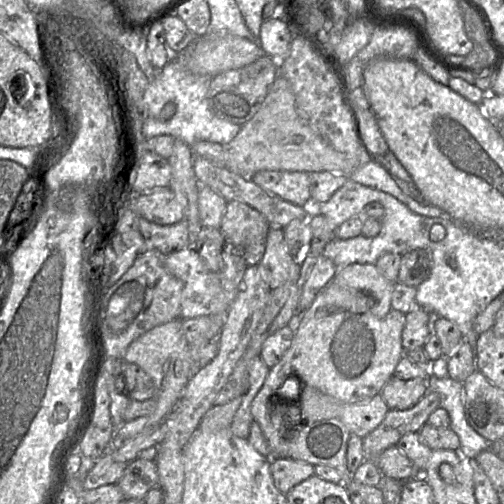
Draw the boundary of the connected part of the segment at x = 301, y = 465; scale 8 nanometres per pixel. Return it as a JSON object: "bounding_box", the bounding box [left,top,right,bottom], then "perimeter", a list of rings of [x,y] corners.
{"bounding_box":[270,457,314,493],"perimeter":[[[272,457],[270,473],[276,488],[288,493],[294,486],[314,475],[312,464],[284,457]]]}

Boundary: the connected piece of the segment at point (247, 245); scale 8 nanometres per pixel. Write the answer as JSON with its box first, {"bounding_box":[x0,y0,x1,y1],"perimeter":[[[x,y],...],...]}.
{"bounding_box":[220,201,270,266],"perimeter":[[[228,201],[220,224],[227,244],[241,251],[248,266],[261,261],[270,228],[270,223],[259,211],[240,201]]]}

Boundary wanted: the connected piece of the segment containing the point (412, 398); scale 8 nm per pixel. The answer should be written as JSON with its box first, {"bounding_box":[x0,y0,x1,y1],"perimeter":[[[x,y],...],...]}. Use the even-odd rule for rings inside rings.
{"bounding_box":[380,377,428,410],"perimeter":[[[392,377],[380,395],[389,410],[406,410],[413,407],[428,391],[427,379],[402,380]]]}

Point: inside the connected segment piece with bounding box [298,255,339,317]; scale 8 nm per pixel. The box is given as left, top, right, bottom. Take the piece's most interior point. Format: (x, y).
(324, 270)

